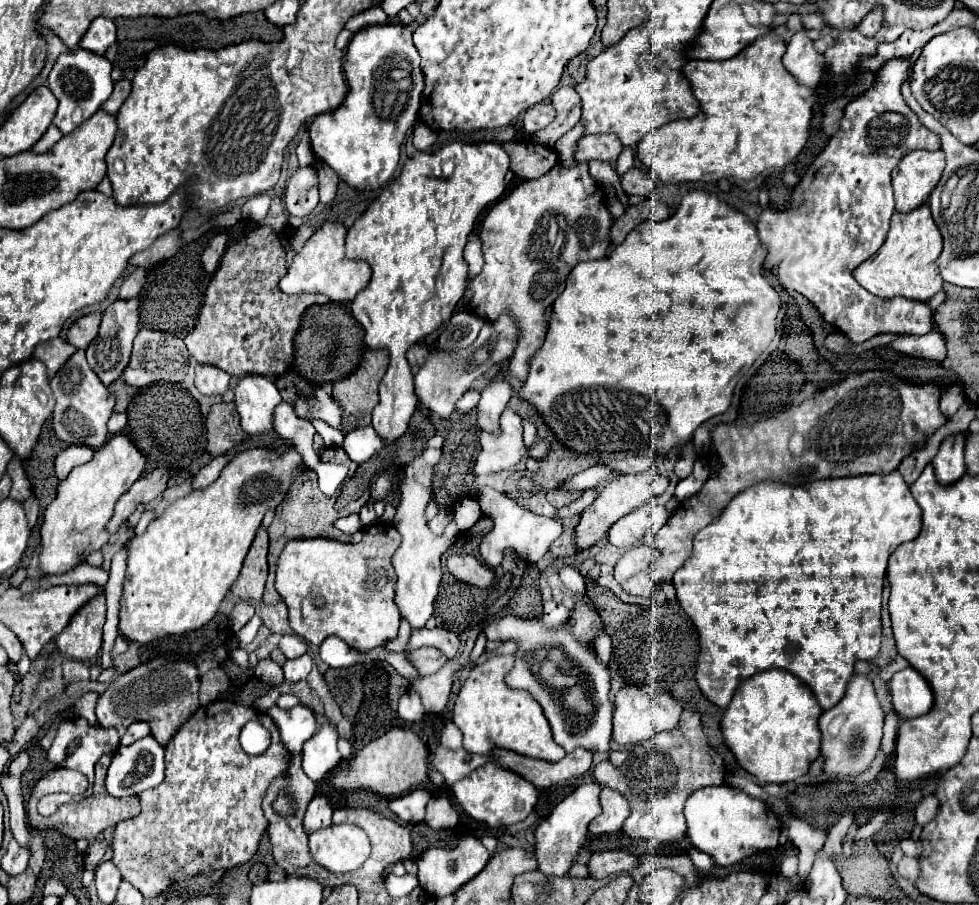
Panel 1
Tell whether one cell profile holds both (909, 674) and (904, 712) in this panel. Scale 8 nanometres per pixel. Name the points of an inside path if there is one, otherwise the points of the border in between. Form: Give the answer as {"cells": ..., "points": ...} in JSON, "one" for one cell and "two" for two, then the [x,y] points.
{"cells":"one","points":[[913,712]]}

